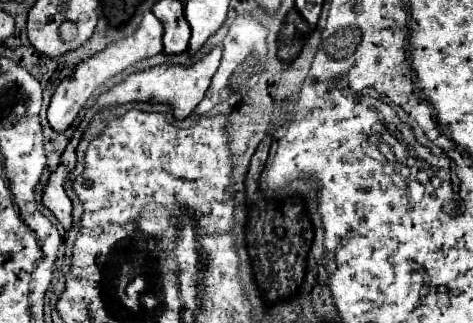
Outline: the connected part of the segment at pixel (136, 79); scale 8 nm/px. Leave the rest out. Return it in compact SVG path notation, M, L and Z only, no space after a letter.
M222 47L212 49L206 57L194 61L192 65L174 65L174 63L162 63L138 73L130 73L122 83L114 85L110 91L102 93L96 99L96 107L112 105L112 103L130 103L130 101L154 101L154 103L168 103L174 109L176 119L186 119L192 109L204 99L204 93L210 85L212 75L216 73L220 65Z

